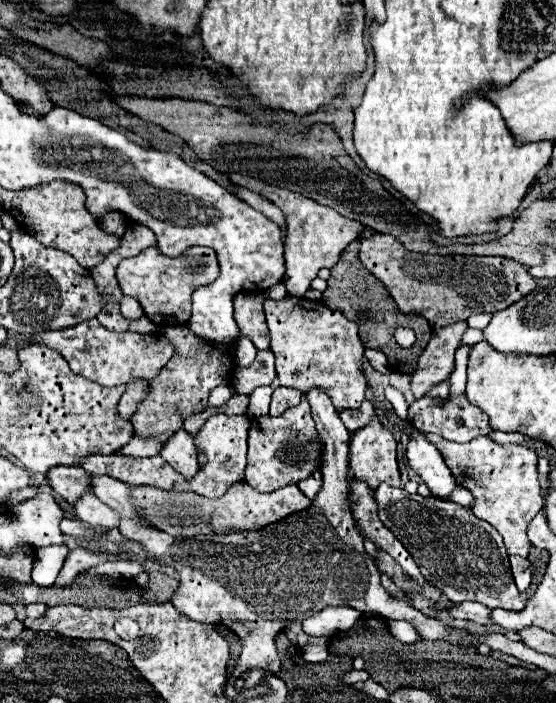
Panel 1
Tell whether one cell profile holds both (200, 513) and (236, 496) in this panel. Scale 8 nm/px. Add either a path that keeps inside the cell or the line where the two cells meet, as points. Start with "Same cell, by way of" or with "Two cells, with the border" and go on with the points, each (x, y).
Same cell, by way of (218, 504)

